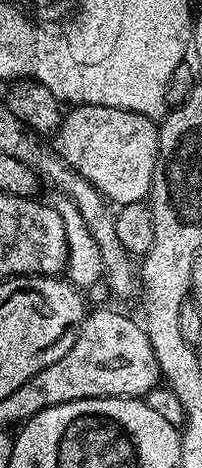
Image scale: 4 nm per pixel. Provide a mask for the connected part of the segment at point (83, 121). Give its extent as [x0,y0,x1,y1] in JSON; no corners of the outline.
[50,105,160,207]

